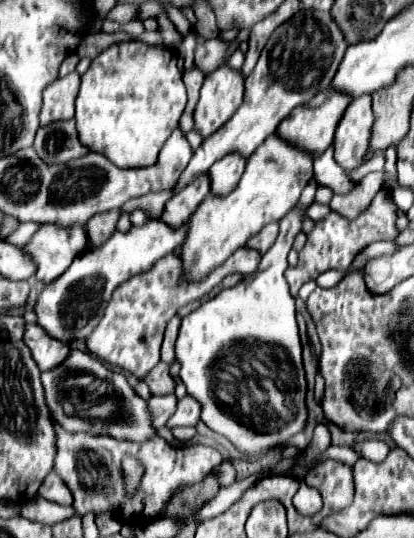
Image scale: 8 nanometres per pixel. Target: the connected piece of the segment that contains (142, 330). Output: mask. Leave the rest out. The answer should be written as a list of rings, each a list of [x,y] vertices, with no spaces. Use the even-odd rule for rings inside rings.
[[[239,248],[225,264],[215,268],[205,280],[201,282],[181,282],[181,260],[175,254],[161,258],[149,272],[141,272],[129,278],[125,284],[117,286],[113,292],[111,304],[105,310],[103,320],[93,330],[93,336],[87,338],[87,348],[99,360],[129,370],[135,378],[145,378],[159,362],[159,348],[163,342],[163,332],[167,322],[177,314],[177,310],[201,296],[209,294],[227,274],[241,272],[253,274],[257,272],[257,264],[261,262],[261,254],[255,248]]]

